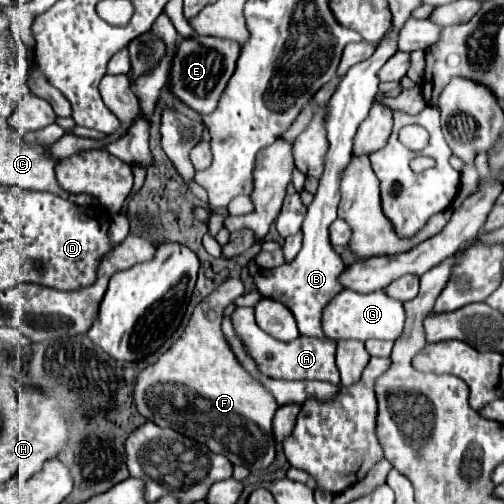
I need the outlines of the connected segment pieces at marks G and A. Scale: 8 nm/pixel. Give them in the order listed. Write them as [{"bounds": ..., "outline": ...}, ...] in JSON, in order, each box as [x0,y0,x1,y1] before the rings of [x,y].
[{"bounds":[322,290,404,342],"outline":[[[340,290],[322,312],[322,330],[328,338],[334,340],[360,340],[366,342],[370,338],[378,340],[396,340],[404,328],[404,306],[398,300],[388,298],[382,290],[360,294],[354,290]]]},{"bounds":[232,308,340,384],"outline":[[[236,308],[232,314],[232,326],[236,336],[242,340],[246,354],[256,362],[258,370],[270,378],[278,380],[322,380],[330,384],[340,384],[340,374],[334,362],[336,342],[318,338],[296,338],[292,342],[280,342],[258,328],[252,308]]]}]

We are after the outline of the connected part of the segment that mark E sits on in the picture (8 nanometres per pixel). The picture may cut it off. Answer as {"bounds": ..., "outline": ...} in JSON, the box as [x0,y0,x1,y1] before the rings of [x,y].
{"bounds":[172,36,240,114],"outline":[[[194,36],[182,40],[178,54],[172,64],[172,92],[200,114],[210,114],[220,100],[230,76],[234,74],[236,60],[240,56],[240,44],[214,38],[214,36]]]}

